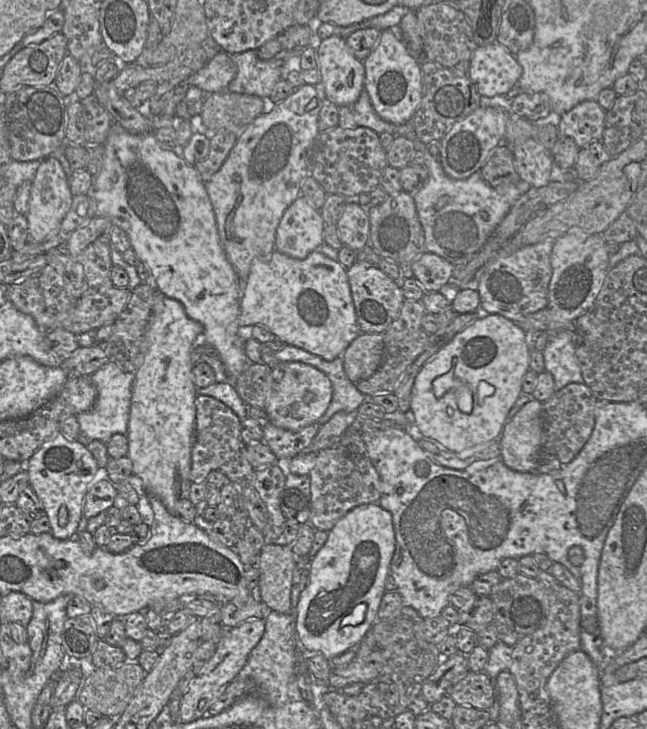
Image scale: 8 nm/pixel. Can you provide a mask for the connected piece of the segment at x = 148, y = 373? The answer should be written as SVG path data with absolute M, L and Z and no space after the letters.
M157 288L155 289L152 314L145 333L146 353L143 363L134 372L127 430L127 455L132 461L133 474L142 480L145 492L157 497L173 515L176 515L177 501L189 498L192 484L189 474L194 443L197 390L193 382L191 353L198 344L205 344L203 332L203 326L186 315L180 302L166 297Z

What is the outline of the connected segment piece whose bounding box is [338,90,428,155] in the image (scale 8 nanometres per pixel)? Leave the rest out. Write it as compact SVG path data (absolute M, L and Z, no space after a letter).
M365 90L361 92L355 103L338 107L338 109L338 126L342 128L367 127L379 135L387 132L393 136L404 136L413 142L415 150L421 151L423 155L424 151L428 151L428 146L417 138L412 119L400 125L381 119L374 111L368 93Z

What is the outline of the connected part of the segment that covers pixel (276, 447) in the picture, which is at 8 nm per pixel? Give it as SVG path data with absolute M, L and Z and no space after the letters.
M248 405L247 415L256 420L263 429L263 442L270 448L278 461L289 460L307 449L320 430L320 423L312 423L301 430L290 431L274 426L264 409Z

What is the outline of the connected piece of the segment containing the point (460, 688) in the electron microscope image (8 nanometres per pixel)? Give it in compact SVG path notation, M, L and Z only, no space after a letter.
M470 671L447 694L456 705L488 710L495 701L495 684L485 672Z

